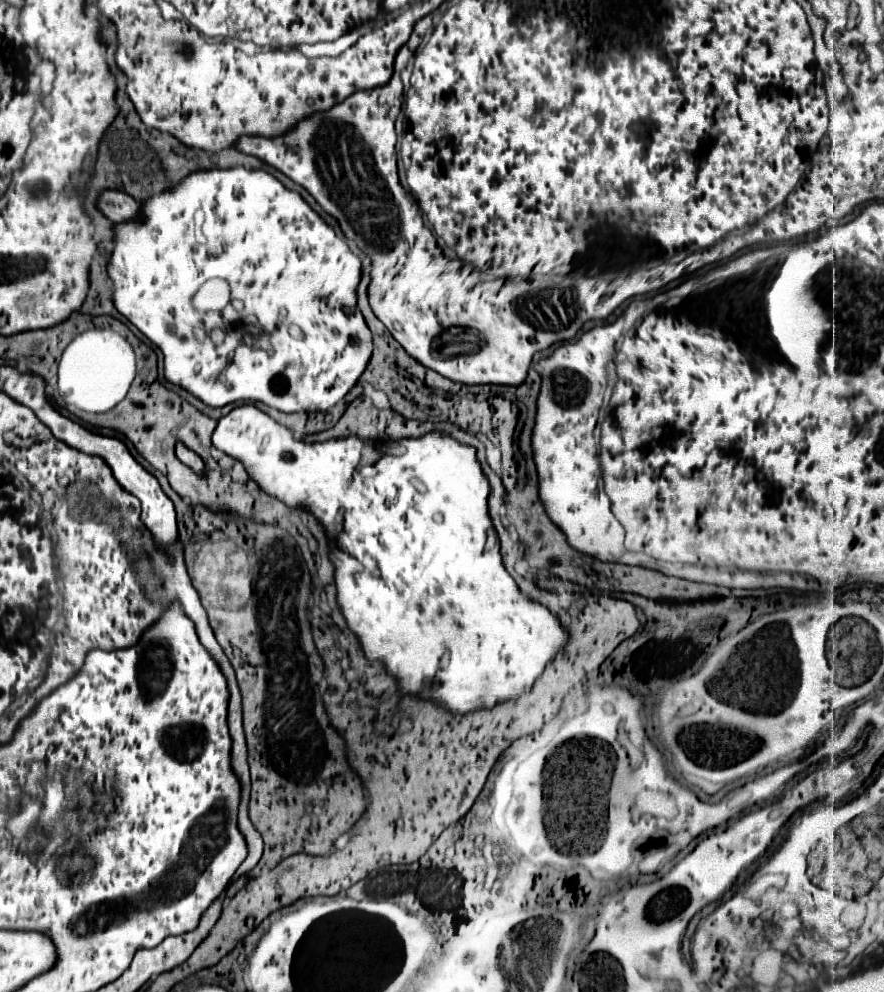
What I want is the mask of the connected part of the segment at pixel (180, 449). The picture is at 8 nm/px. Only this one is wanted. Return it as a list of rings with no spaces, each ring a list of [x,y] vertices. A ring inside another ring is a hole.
[[[181,442],[177,444],[177,448],[175,448],[175,452],[177,452],[177,458],[185,464],[185,466],[189,466],[195,474],[205,474],[205,464],[203,464],[203,460],[197,456],[197,454],[193,454],[187,446],[181,446]]]

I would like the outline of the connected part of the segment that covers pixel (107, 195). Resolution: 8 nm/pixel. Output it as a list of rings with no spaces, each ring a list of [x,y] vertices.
[[[103,190],[97,198],[97,208],[115,224],[125,222],[125,218],[135,218],[139,202],[121,190]]]

